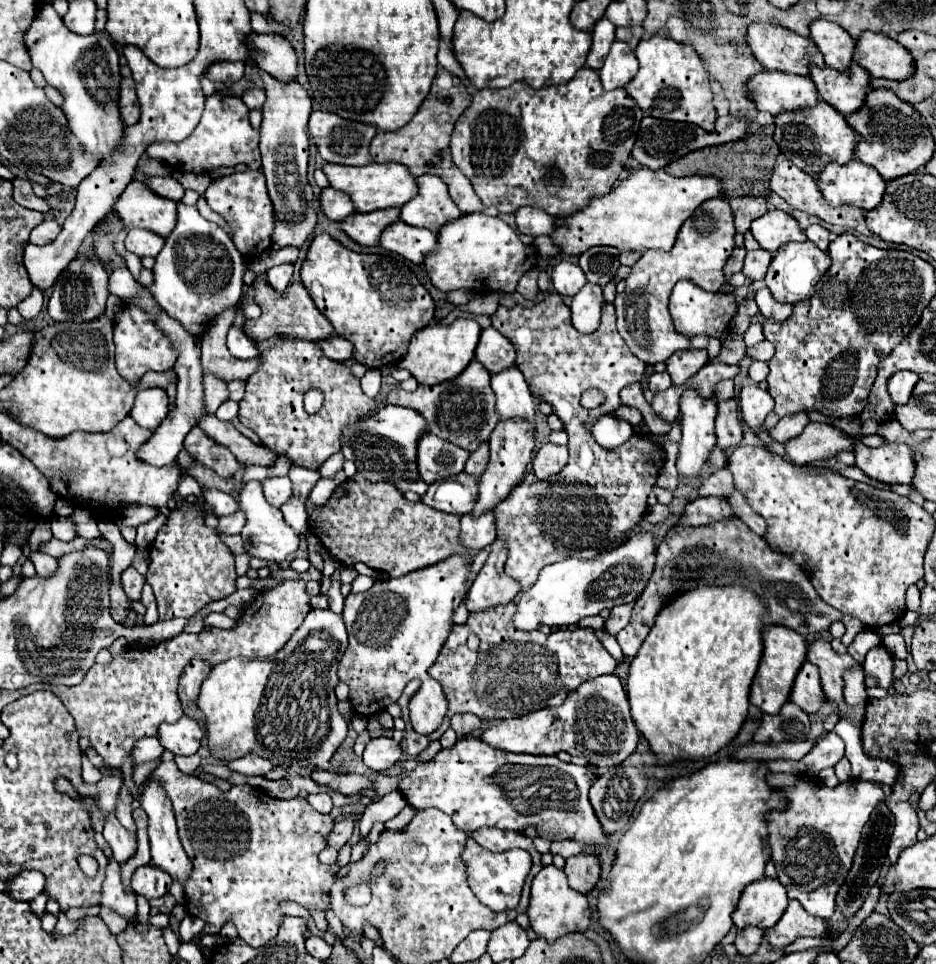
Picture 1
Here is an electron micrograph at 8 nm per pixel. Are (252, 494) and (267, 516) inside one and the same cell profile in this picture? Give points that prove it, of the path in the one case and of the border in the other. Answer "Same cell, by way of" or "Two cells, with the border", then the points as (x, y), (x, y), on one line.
Same cell, by way of (256, 505)

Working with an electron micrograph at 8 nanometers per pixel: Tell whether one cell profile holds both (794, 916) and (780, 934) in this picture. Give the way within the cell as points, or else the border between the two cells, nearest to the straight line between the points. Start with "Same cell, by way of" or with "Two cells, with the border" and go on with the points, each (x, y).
Same cell, by way of (785, 924)

